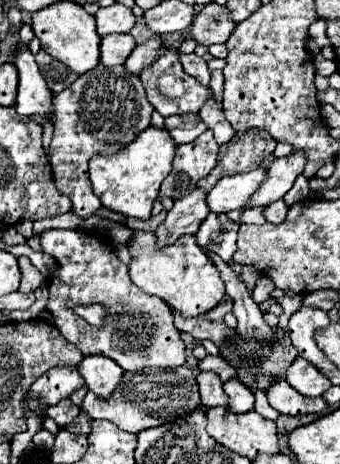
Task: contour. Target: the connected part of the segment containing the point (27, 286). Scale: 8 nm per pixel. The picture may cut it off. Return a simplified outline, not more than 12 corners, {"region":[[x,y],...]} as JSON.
{"region":[[19,257],[23,273],[19,293],[35,291],[45,279],[29,261]]}

